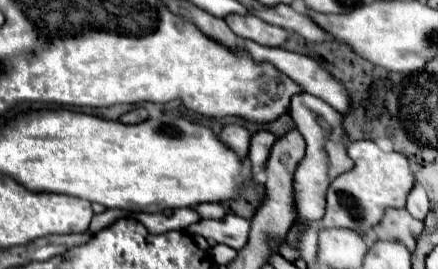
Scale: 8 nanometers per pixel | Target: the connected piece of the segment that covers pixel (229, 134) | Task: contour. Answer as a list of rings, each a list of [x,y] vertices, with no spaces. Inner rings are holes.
[[[225,125],[223,131],[219,133],[219,139],[231,147],[231,151],[235,151],[243,161],[247,159],[249,155],[249,139],[251,139],[251,133],[239,125]]]

